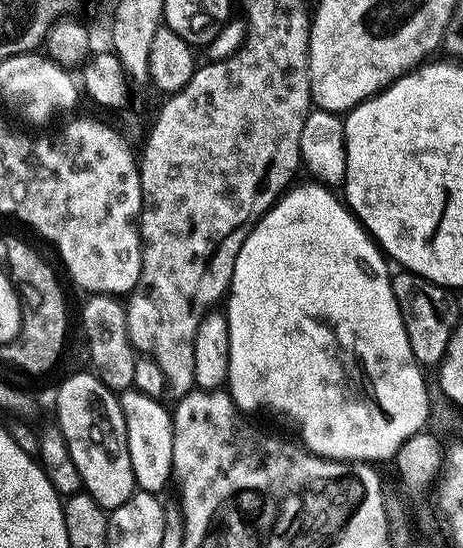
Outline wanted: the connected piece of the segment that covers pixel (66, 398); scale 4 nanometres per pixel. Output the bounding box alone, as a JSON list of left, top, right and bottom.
[55,371,137,511]

